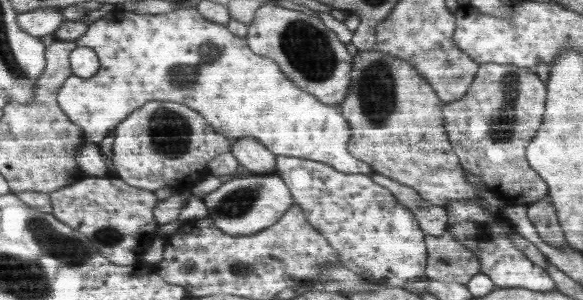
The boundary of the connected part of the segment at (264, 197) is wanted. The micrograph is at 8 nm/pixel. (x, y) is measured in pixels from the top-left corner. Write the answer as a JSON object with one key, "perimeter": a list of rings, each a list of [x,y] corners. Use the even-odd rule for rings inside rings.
{"perimeter":[[[250,174],[222,183],[202,197],[209,217],[218,230],[234,236],[248,236],[277,225],[293,206],[293,196],[286,182],[275,174]]]}

